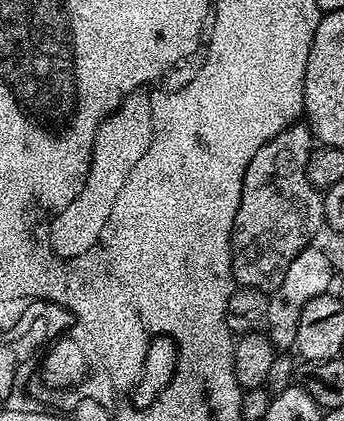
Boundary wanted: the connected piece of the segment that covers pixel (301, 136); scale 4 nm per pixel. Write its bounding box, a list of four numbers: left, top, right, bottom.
[230,123,324,294]

